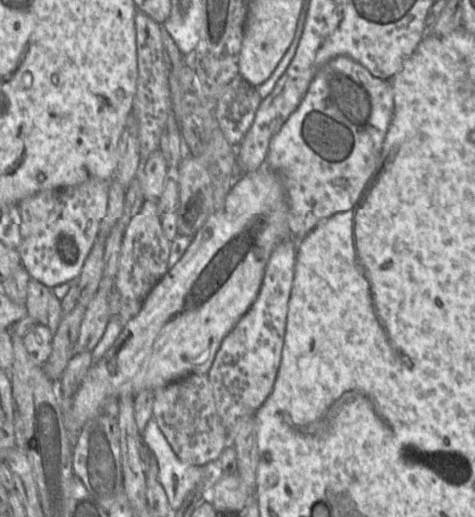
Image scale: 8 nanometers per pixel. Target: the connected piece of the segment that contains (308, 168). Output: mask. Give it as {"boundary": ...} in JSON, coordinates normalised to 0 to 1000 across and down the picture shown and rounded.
{"boundary":[[[709,108],[663,143],[625,211],[568,273],[560,319],[594,348],[613,458],[632,468],[678,427],[741,404],[802,306],[827,226],[823,155],[785,147],[733,108]]]}

